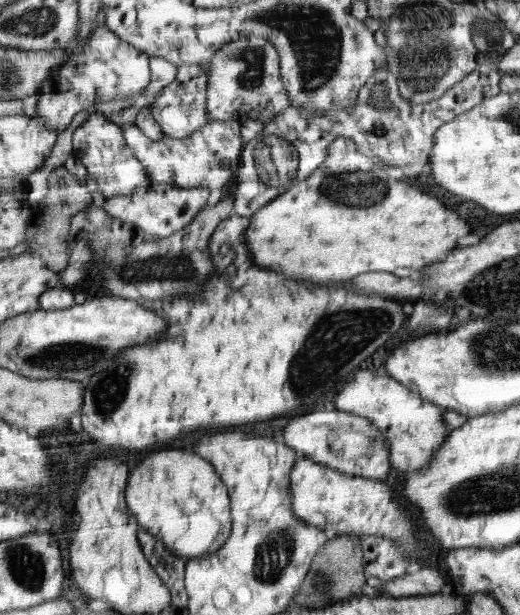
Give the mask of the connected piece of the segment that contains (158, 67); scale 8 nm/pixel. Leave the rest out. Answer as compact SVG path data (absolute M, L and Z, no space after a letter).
M150 57L150 83L137 96L133 97L135 106L142 108L154 102L156 95L176 79L178 67L164 57Z

